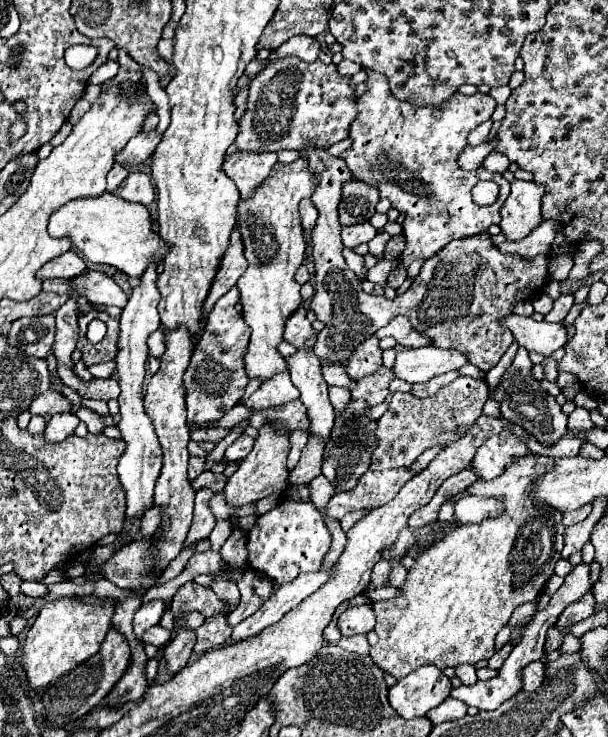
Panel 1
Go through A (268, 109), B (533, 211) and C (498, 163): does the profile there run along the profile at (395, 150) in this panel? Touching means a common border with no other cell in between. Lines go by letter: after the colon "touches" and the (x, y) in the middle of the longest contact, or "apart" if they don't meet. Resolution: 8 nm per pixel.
A: touches (354, 118)
B: touches (503, 203)
C: touches (491, 170)

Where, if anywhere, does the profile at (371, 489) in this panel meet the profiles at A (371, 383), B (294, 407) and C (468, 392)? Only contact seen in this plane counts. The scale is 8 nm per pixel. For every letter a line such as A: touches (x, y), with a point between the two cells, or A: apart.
A: apart
B: apart
C: touches (389, 468)

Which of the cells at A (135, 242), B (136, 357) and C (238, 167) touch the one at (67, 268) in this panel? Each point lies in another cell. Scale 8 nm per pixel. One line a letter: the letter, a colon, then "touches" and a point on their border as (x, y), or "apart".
A: touches (81, 255)
B: apart
C: apart

